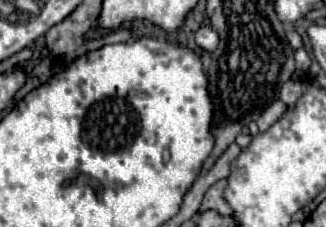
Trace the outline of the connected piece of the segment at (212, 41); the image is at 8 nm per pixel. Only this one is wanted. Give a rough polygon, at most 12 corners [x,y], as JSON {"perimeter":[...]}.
{"perimeter":[[212,27],[196,31],[196,45],[212,53],[218,45],[218,33]]}

